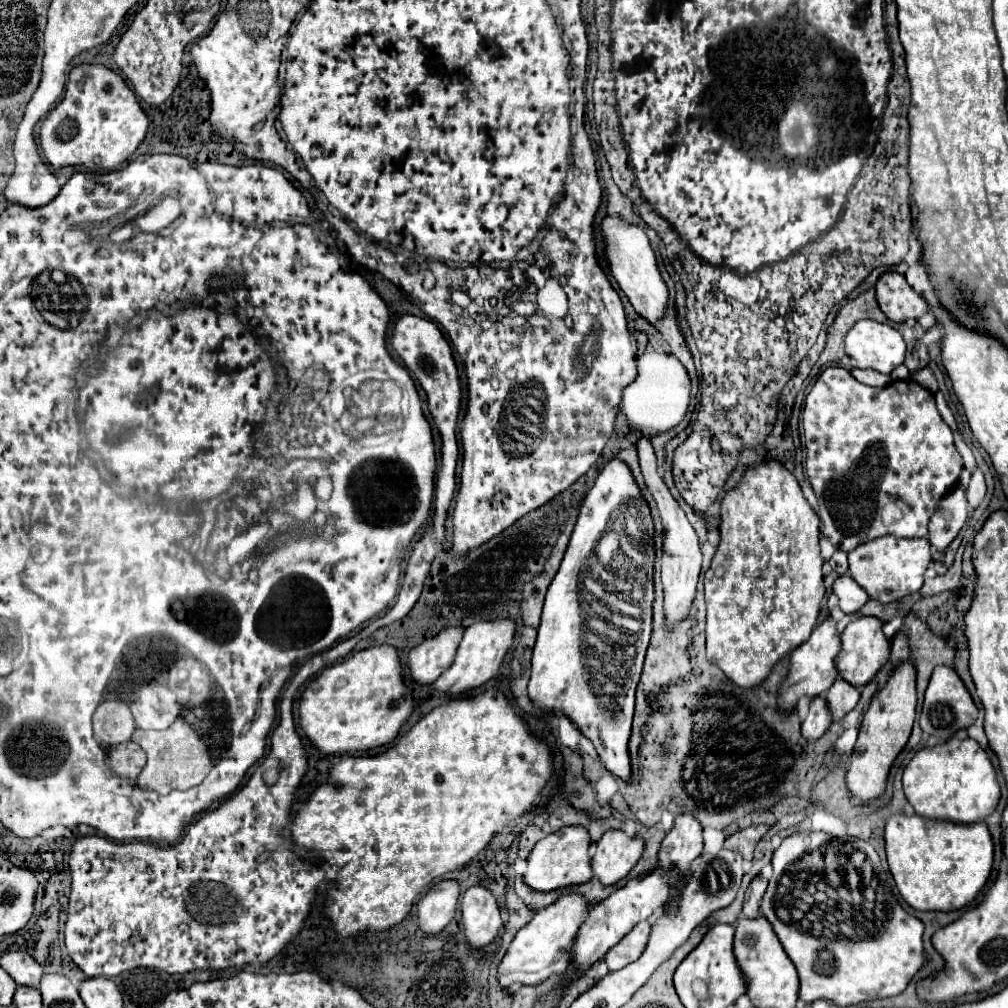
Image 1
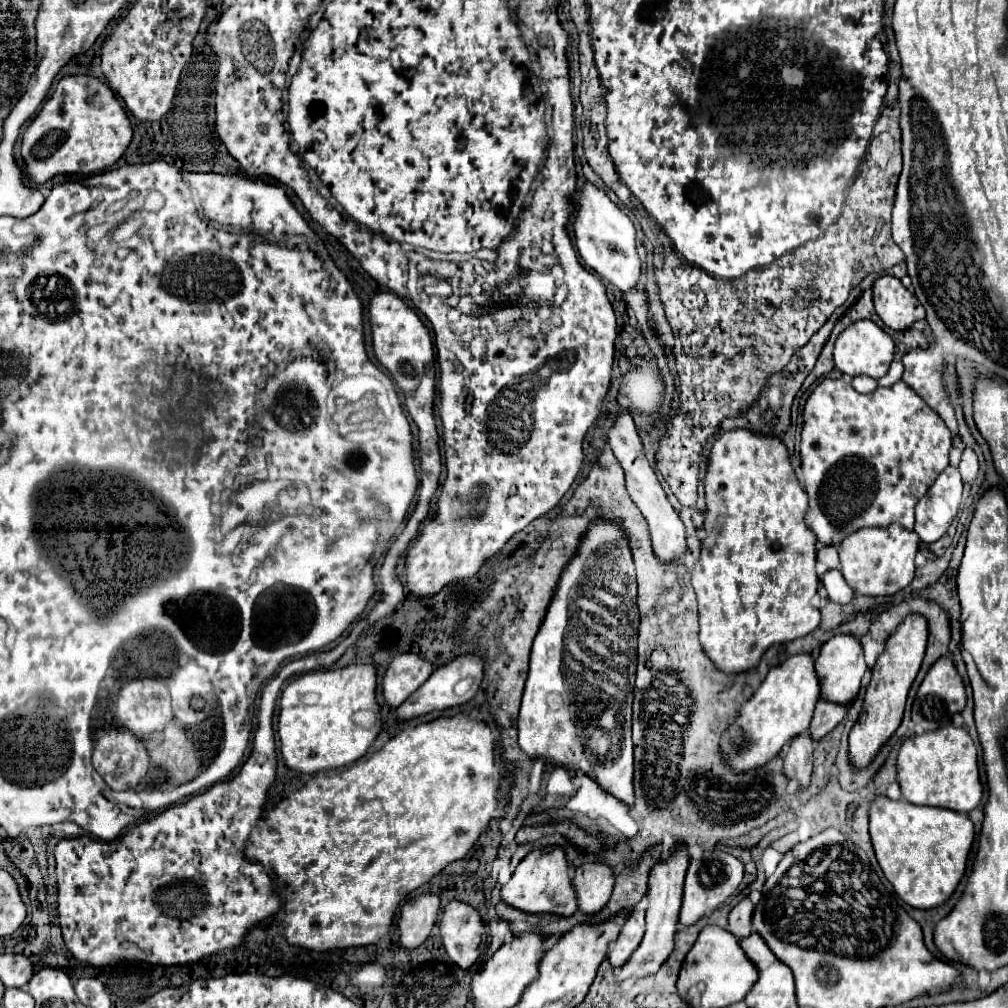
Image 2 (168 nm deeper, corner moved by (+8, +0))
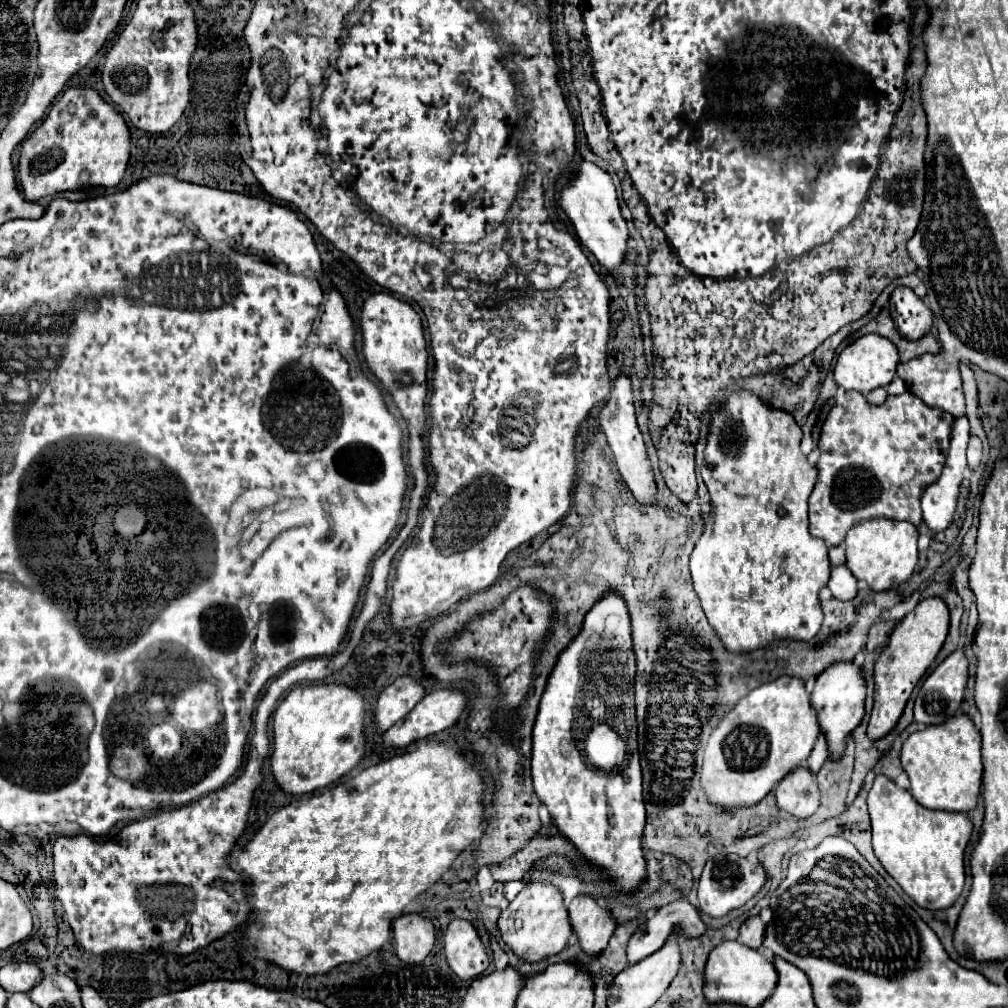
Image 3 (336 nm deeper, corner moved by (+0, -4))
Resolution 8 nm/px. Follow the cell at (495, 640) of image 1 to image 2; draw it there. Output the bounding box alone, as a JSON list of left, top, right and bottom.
[396,655,482,721]

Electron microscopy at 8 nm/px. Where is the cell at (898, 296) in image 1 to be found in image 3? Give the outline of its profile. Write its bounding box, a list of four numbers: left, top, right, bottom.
[890,287,934,339]

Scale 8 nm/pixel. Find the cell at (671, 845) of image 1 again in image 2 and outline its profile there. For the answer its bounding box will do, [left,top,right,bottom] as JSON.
[618,845,688,983]

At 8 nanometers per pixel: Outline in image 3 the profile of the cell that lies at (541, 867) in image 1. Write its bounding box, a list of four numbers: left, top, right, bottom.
[498,883,572,961]

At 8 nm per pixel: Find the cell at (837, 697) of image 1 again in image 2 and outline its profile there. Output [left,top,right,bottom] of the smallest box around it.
[810,699,848,743]

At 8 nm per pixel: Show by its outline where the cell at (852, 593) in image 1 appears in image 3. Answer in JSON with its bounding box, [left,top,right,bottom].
[828,565,858,601]

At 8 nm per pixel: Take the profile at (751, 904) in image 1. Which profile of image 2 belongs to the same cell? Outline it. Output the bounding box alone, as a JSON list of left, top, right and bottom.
[728,899,752,937]

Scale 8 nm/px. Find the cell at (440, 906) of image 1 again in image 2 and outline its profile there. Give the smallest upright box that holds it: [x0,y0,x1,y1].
[398,895,440,949]

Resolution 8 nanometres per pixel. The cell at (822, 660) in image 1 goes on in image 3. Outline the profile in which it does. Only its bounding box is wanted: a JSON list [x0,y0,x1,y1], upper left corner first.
[702,675,818,809]

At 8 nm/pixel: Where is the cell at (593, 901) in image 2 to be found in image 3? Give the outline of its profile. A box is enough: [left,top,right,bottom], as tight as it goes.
[568,895,616,955]

